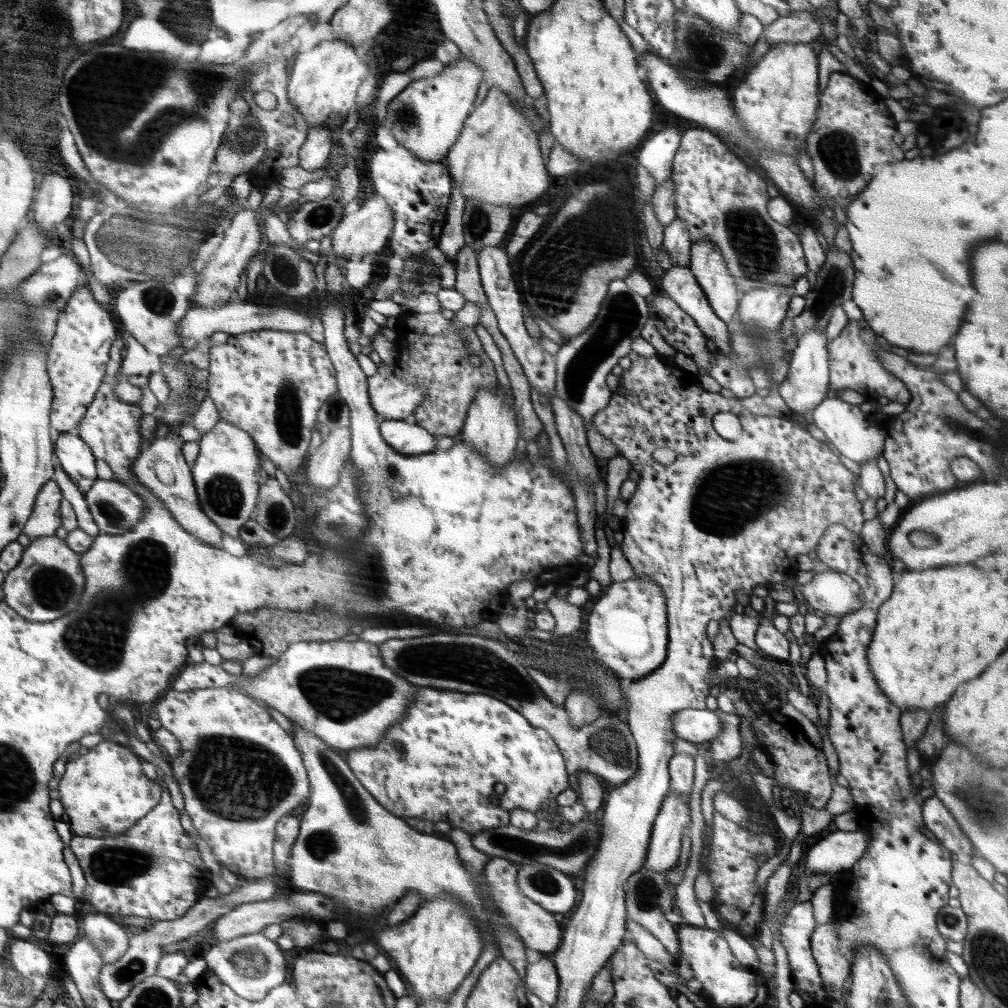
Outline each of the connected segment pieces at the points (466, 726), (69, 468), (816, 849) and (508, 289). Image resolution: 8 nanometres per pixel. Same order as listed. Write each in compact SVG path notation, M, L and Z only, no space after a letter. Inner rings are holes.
M420 688L416 692L416 702L407 708L405 715L400 719L400 722L395 722L394 726L384 733L384 738L378 745L372 748L352 749L346 752L346 762L352 768L354 776L360 781L363 787L392 814L396 814L398 818L404 819L405 816L414 816L423 818L432 822L448 822L451 828L460 828L471 837L479 832L495 828L495 826L508 826L510 823L510 810L515 808L523 808L537 814L540 811L540 802L544 802L547 798L556 798L563 790L566 790L569 784L569 774L566 766L566 759L559 745L555 742L552 734L544 727L536 727L523 714L520 714L514 707L508 706L501 699L492 698L490 694L460 694L460 692L450 692L450 690L436 690L434 688ZM496 784L504 786L504 794L498 796L500 803L493 805L490 803L490 796L494 794Z
M71 432L56 434L56 455L63 470L73 479L91 478L98 481L98 458L91 446L82 438Z
M866 830L837 831L818 841L806 855L806 874L834 874L851 869L864 857L871 836Z
M485 246L481 252L477 253L479 264L479 275L483 291L486 293L489 307L494 311L497 318L498 328L501 330L505 339L511 346L514 356L522 365L523 373L529 380L529 386L536 391L542 392L544 397L552 397L555 390L555 355L546 351L543 346L535 339L531 338L526 331L523 319L523 301L516 289L516 283L512 279L512 264L509 261L509 255L502 247Z

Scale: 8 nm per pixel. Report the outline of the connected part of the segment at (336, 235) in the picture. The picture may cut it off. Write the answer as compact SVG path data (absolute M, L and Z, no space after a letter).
M375 193L369 199L366 199L358 211L352 214L345 214L332 233L332 251L331 256L345 255L346 260L350 256L359 254L366 256L381 252L384 244L390 241L390 236L394 232L395 212L387 205L387 202Z

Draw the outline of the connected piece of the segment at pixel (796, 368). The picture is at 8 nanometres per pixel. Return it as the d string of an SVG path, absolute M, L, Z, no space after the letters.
M813 328L805 332L791 352L792 360L788 376L778 386L779 396L784 400L788 409L794 413L804 414L806 410L816 409L818 404L826 399L829 388L829 359L826 345L825 330Z

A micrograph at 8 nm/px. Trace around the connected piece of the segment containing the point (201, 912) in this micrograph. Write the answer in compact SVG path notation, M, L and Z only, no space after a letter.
M276 877L260 878L259 880L254 880L254 882L244 884L240 888L234 887L233 891L228 895L220 895L216 898L206 897L184 918L172 921L157 921L156 924L146 927L146 932L142 932L138 936L131 934L132 944L130 944L130 950L118 962L106 964L103 968L101 983L103 984L104 992L112 1000L116 1000L121 1004L123 1000L130 996L135 986L142 984L159 972L161 960L165 956L164 946L182 944L188 938L199 937L204 930L208 930L208 926L212 922L218 922L226 914L232 913L232 910L240 904L272 899L276 893L274 880L278 882Z

